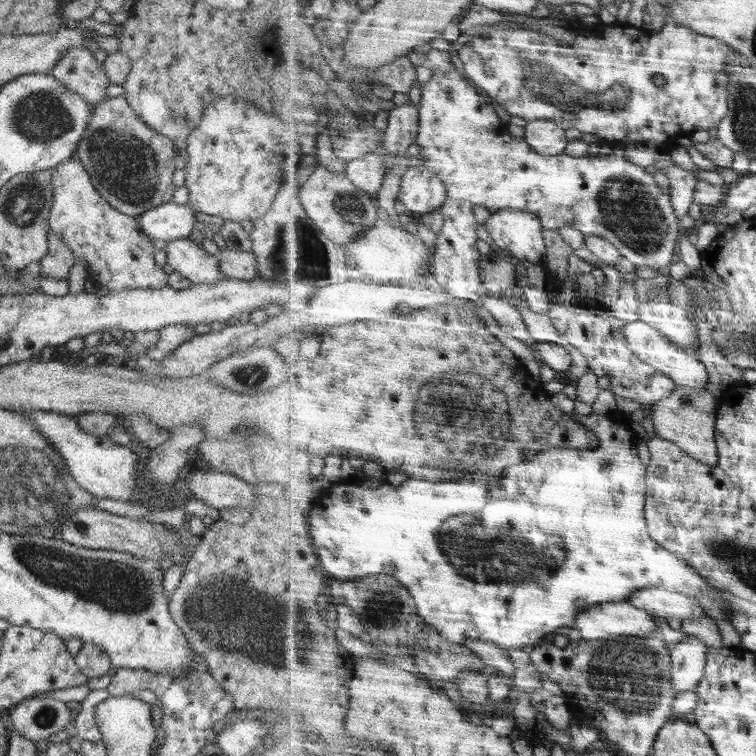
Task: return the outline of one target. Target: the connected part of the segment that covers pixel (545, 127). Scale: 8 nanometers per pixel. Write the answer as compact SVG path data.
M550 119L529 121L526 130L524 139L540 154L556 156L567 152L568 145L571 144L566 138L564 127Z

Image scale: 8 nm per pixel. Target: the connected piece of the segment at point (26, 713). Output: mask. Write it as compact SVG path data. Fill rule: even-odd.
M46 695L26 698L9 711L16 733L34 744L64 730L75 716L66 703Z

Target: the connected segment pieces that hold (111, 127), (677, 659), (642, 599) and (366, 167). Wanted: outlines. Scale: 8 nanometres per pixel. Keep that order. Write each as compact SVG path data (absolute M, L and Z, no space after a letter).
M124 95L92 105L88 126L72 158L84 165L96 191L120 213L140 216L150 208L168 203L174 194L172 178L177 159L174 141L148 127Z
M694 632L682 640L672 653L672 684L676 692L690 693L700 686L706 674L710 644L698 638Z
M652 586L652 588L640 589L636 592L630 602L638 608L647 610L655 616L662 616L665 619L678 616L682 620L686 618L702 618L707 616L706 609L700 605L696 597L689 597L682 592L668 590L664 586Z
M376 152L348 161L348 167L346 167L348 178L351 178L356 186L367 190L368 193L372 193L374 196L377 196L382 189L386 172L384 158Z

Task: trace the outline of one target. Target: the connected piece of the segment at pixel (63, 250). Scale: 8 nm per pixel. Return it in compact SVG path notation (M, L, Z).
M50 229L48 232L48 253L40 260L43 278L53 278L54 281L68 280L70 269L75 264L72 250L62 242Z

